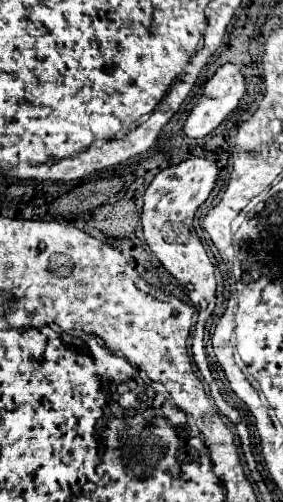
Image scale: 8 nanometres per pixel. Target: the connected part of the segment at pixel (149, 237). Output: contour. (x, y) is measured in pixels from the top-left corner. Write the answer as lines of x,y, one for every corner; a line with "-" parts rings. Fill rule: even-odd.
191,157
191,159
185,159
179,165
171,165
167,169
163,169
161,173
155,175
155,179
145,189
141,223
143,223
145,241
151,247
151,251
157,255
157,259
163,263
163,267
167,271
171,271
171,275
181,279
181,283
185,279
185,283
193,283
193,287
195,287
195,291
189,293
189,297
195,301
195,307
199,311
199,319
197,319
197,325
195,325
193,347
191,347
193,349
193,359
195,359
203,379
207,381
219,411
229,418
232,423
237,423
241,419
241,414
223,400
217,382
211,375
207,355
205,349
203,349
203,327
205,327
205,321
209,319
209,315
213,313
213,307
216,305
217,282
214,266
209,261
201,241
199,241
199,237
193,229
193,215
205,203
209,193
213,191
215,183
217,183
217,177
219,177
217,165
211,163
205,157

